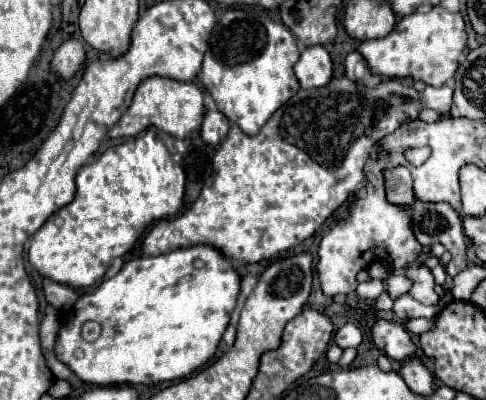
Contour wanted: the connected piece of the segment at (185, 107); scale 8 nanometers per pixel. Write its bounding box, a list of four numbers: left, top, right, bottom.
[108,77,204,139]

